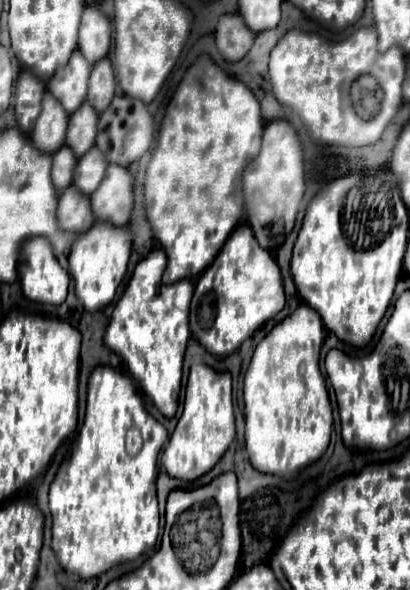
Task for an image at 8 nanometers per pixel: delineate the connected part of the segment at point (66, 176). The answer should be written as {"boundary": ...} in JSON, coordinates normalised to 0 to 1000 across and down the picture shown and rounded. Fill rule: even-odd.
{"boundary":[[[149,247],[129,261],[129,285],[124,285],[124,305],[139,319],[139,325],[154,325],[178,305],[178,285],[188,278],[188,268],[168,247]]]}

